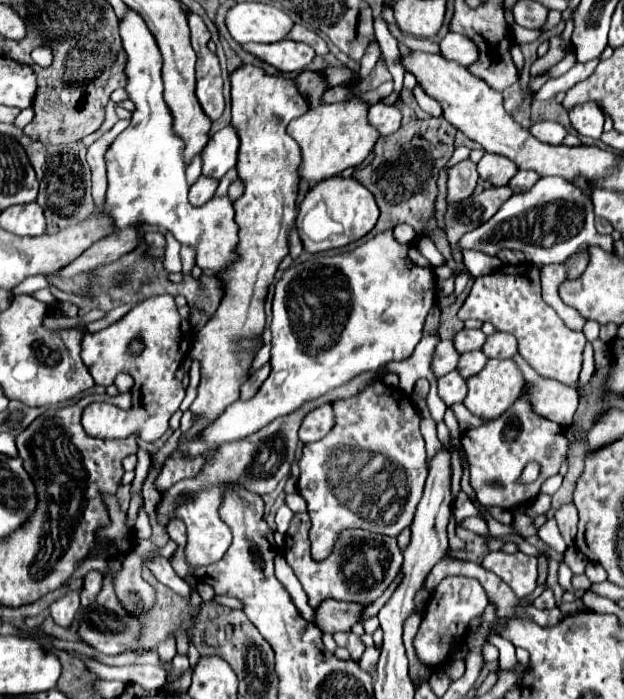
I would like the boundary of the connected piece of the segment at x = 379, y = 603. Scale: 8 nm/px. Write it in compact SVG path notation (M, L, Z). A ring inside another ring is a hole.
M400 570L396 578L389 585L389 587L386 589L383 595L379 597L377 600L375 600L373 603L368 604L368 606L363 610L361 615L361 622L364 622L365 620L371 617L377 616L380 609L390 599L391 595L393 594L397 586L401 583L402 579L403 579L403 574Z

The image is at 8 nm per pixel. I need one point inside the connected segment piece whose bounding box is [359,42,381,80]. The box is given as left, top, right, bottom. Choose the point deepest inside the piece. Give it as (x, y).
(373, 53)

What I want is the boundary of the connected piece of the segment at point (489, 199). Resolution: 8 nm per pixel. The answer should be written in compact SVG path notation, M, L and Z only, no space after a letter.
M507 185L489 187L481 195L471 195L469 199L463 199L463 203L449 203L447 205L447 211L443 217L445 219L445 235L451 243L455 261L459 259L459 249L455 247L459 237L467 231L473 231L475 227L479 227L487 219L491 219L495 215L495 211L499 211L499 207L511 195L513 193Z

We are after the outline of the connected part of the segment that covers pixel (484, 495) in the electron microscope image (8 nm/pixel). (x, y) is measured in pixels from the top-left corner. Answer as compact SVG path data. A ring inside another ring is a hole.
M523 391L521 397L511 405L509 411L505 411L501 417L483 423L481 427L469 429L461 435L461 445L467 449L469 459L469 481L477 491L477 499L481 505L489 507L501 507L501 509L513 509L515 505L523 501L531 501L537 497L541 483L555 475L559 467L565 463L569 441L565 435L565 429L533 411L533 405L529 401L529 393ZM527 463L539 463L541 473L537 481L523 485L519 483L519 477ZM499 481L501 487L493 487L491 483Z

